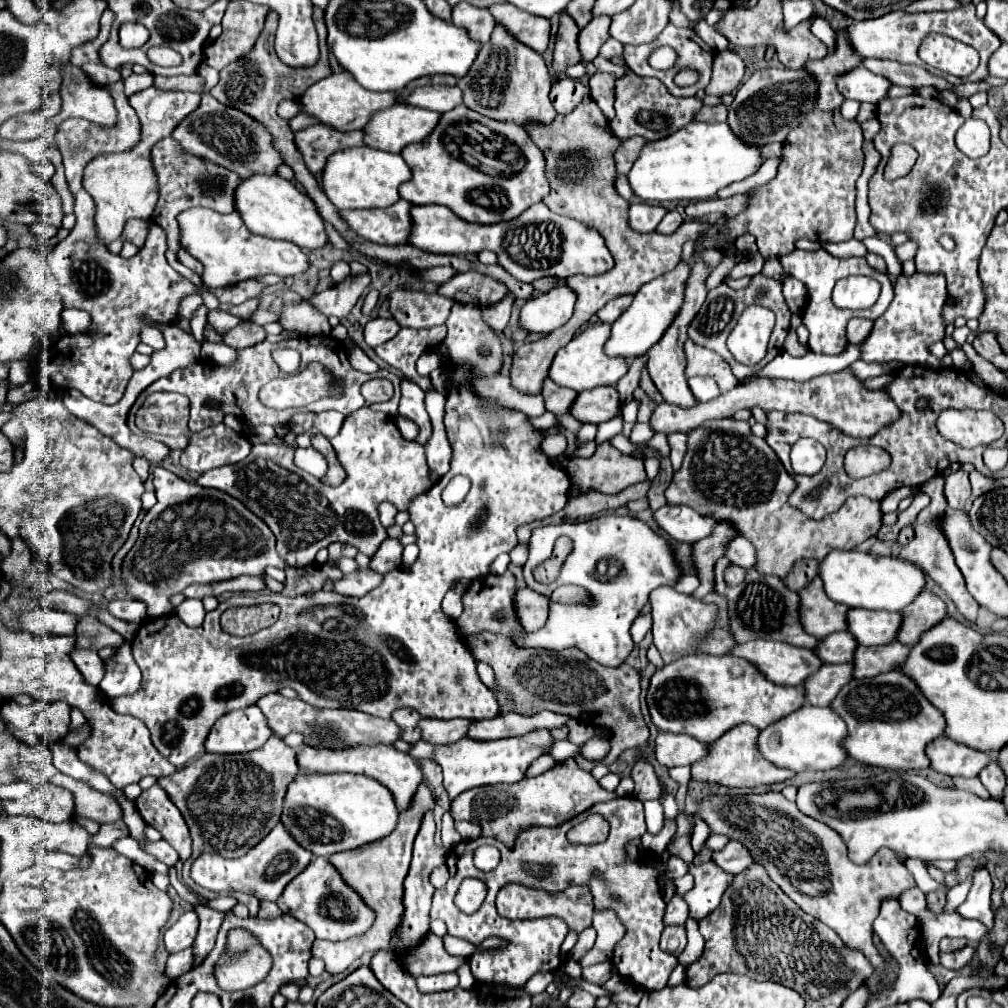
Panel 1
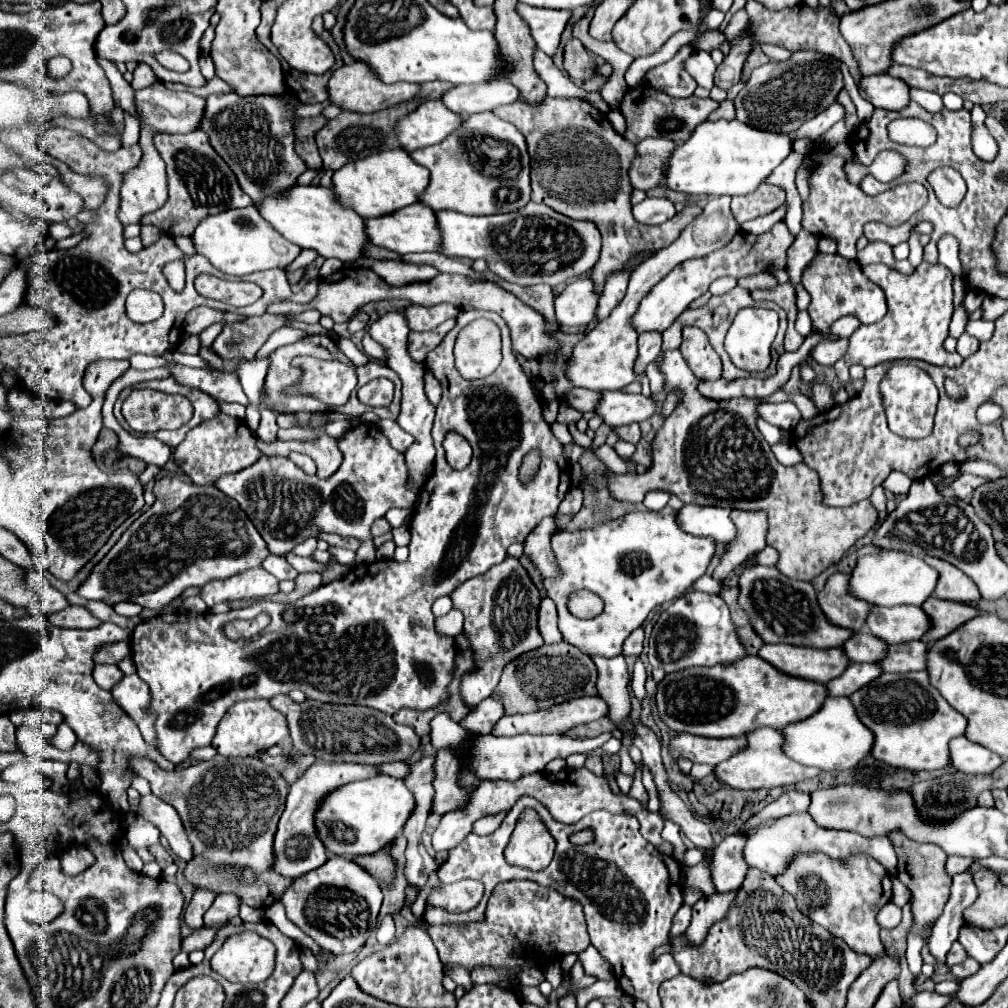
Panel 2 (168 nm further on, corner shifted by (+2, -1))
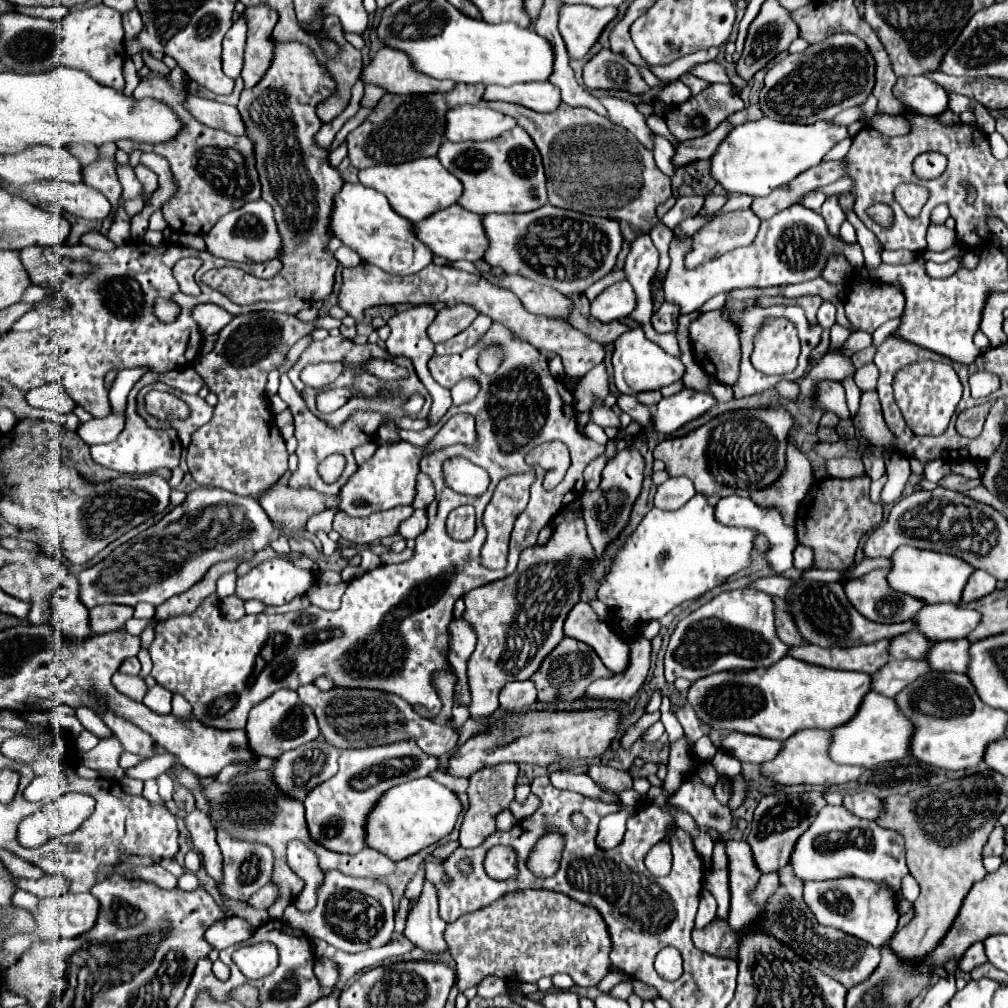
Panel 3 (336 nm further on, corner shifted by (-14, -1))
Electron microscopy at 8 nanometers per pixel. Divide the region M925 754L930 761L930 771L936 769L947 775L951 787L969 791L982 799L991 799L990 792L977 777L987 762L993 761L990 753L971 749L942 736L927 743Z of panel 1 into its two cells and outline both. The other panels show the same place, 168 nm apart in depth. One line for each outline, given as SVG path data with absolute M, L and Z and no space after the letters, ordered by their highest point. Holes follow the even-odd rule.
M943 736L927 743L925 754L930 761L930 771L936 769L948 779L952 776L977 777L987 762L993 761L990 753L971 749Z
M952 776L949 779L951 787L955 789L960 789L964 791L969 791L970 793L974 793L974 795L978 795L982 799L991 799L990 792L987 791L986 787L984 787L982 781L980 781L979 777L961 777L961 776Z

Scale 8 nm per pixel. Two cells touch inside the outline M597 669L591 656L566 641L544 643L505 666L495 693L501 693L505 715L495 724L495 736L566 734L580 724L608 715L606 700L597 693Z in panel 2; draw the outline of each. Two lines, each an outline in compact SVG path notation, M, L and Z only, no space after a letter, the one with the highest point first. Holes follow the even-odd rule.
M566 641L544 643L505 666L495 693L501 693L505 715L527 714L597 693L597 669L591 656Z
M598 693L595 696L581 696L573 700L552 705L550 708L537 709L536 712L527 714L504 715L495 724L492 734L495 736L517 736L519 734L547 735L547 734L566 734L567 731L580 724L593 722L598 718L608 715L609 706L603 697Z

